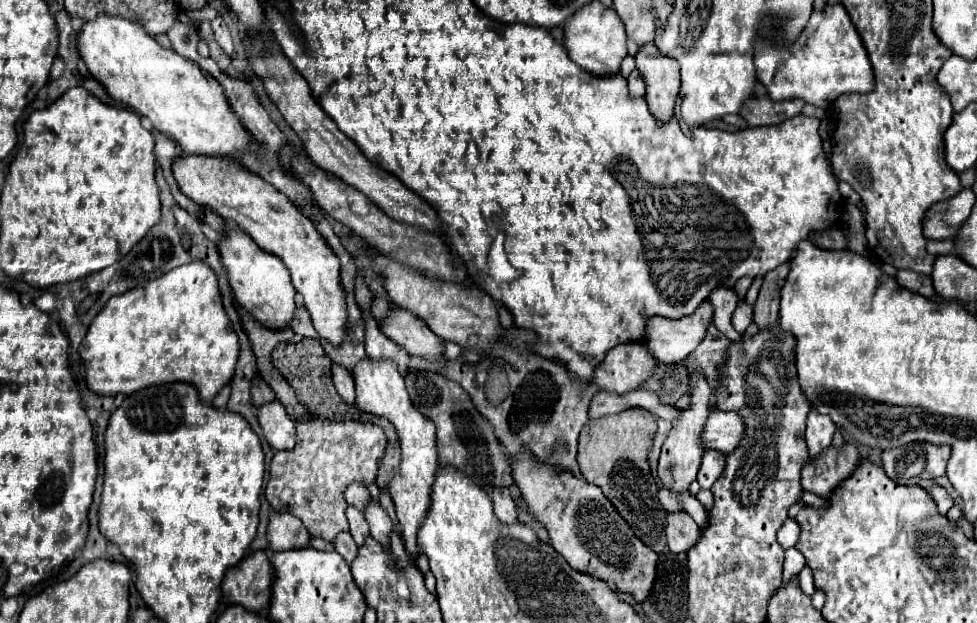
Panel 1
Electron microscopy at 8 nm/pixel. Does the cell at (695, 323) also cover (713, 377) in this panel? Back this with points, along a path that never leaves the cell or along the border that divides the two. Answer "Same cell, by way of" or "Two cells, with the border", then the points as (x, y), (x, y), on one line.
Two cells, with the border (675, 364), (687, 358), (700, 345), (700, 342), (704, 339), (708, 324), (713, 321)

